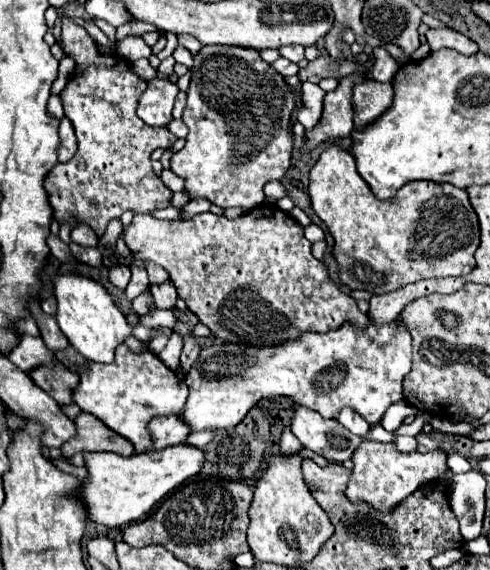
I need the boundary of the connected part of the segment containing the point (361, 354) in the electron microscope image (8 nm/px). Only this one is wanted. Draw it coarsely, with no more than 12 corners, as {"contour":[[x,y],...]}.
{"contour":[[399,321],[205,347],[179,415],[231,429],[261,399],[371,425],[403,399]]}

